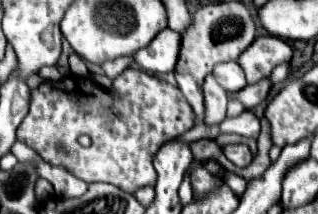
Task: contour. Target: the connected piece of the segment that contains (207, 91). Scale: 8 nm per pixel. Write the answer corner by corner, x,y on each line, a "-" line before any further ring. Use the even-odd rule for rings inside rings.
211,74
205,78
203,96
205,96
203,124
205,126
221,124
225,120
225,112
227,112
227,92
213,80

